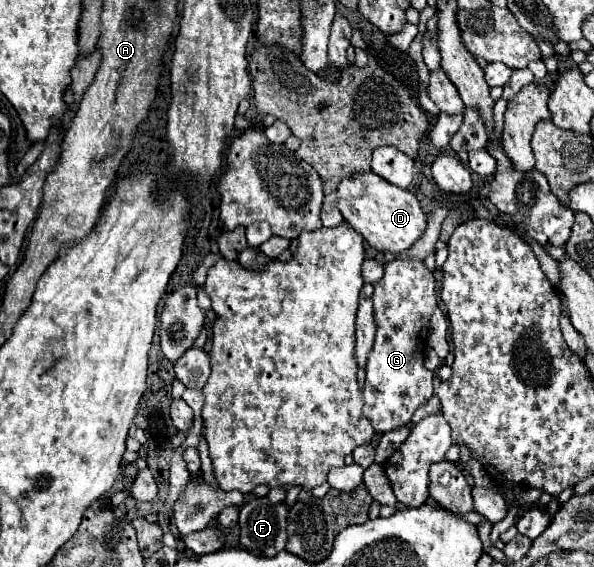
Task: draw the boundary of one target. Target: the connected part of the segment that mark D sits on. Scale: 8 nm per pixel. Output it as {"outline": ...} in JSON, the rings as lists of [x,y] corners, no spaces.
{"outline":[[[351,173],[343,177],[337,185],[337,209],[343,219],[365,237],[365,241],[377,251],[391,251],[399,255],[409,249],[425,231],[425,213],[417,201],[417,197],[399,189],[375,173]]]}

